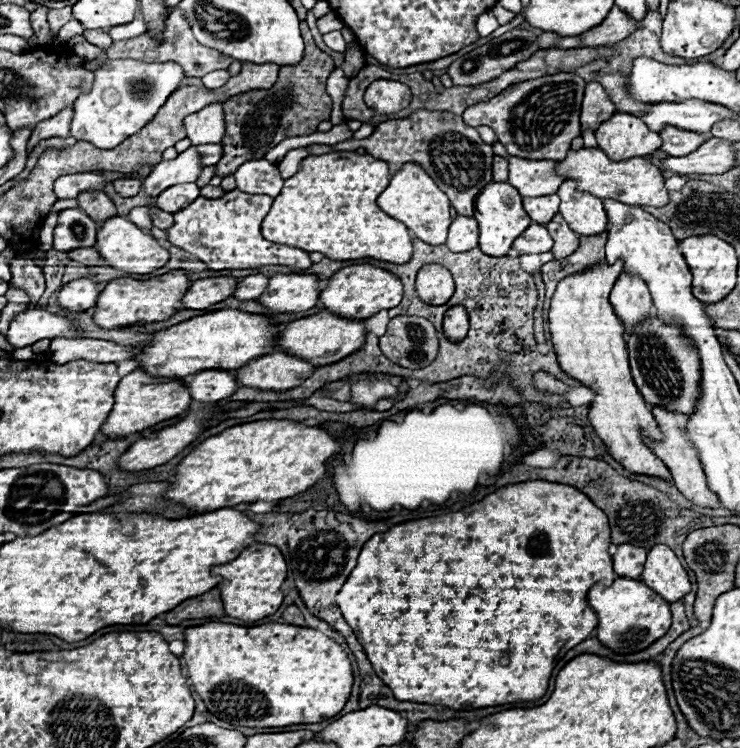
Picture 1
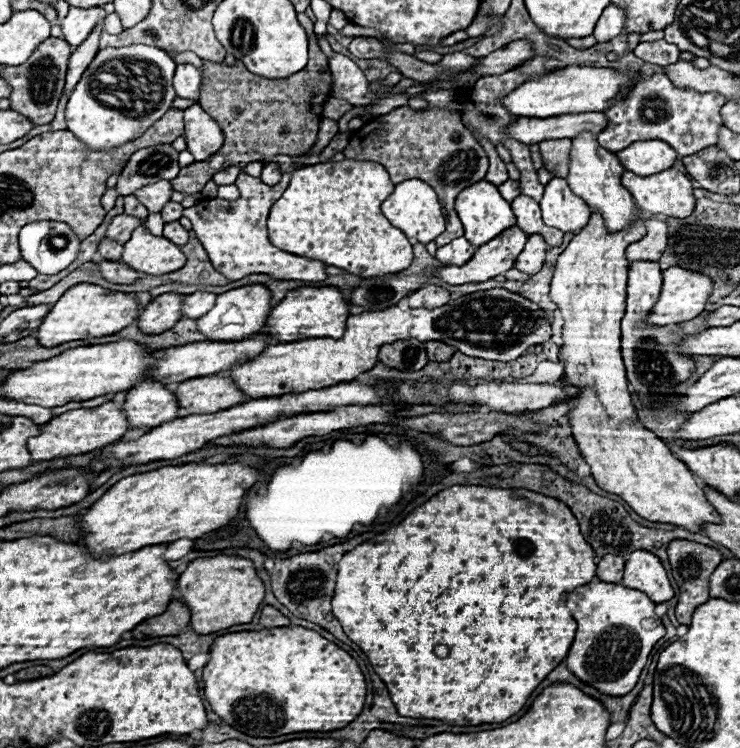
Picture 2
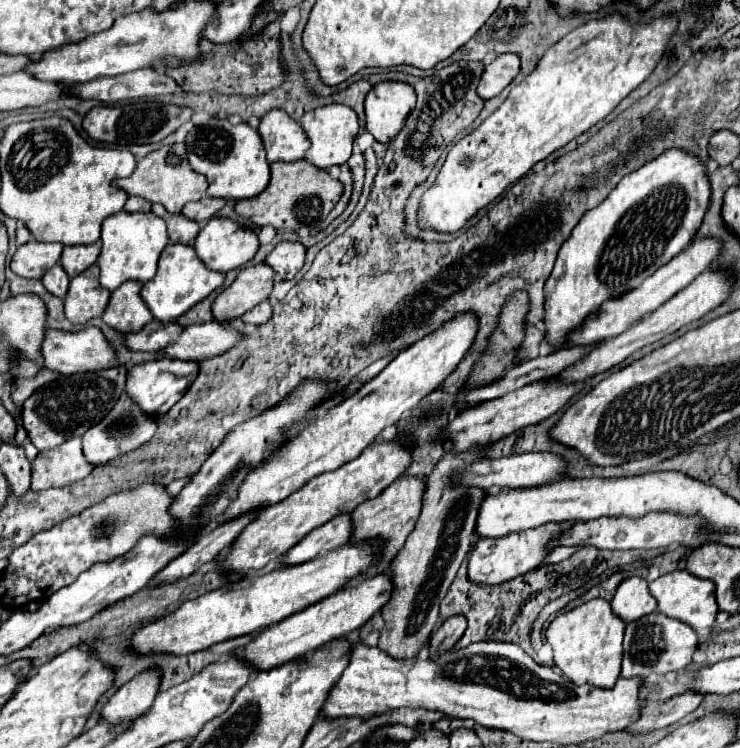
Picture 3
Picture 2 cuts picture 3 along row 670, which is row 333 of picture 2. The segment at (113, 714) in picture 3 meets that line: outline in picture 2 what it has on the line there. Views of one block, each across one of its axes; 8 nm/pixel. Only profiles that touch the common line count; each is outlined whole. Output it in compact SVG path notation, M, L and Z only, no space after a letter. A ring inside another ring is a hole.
M162 294L154 298L138 316L138 328L144 334L162 334L170 330L182 316L180 316L180 300L182 294Z

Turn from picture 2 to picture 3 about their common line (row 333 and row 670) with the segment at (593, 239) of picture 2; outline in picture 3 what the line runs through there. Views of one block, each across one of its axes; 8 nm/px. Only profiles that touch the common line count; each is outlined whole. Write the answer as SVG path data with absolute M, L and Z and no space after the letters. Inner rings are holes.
M594 598L574 610L558 614L546 628L546 640L554 648L554 664L574 684L592 684L598 688L612 688L620 676L622 638L624 620L618 618L602 598Z

